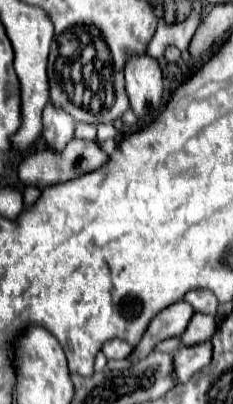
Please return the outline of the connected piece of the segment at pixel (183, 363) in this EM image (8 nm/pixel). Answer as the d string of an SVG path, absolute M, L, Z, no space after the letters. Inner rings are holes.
M198 343L194 347L180 347L174 353L174 377L176 383L186 383L194 373L212 361L212 343Z

